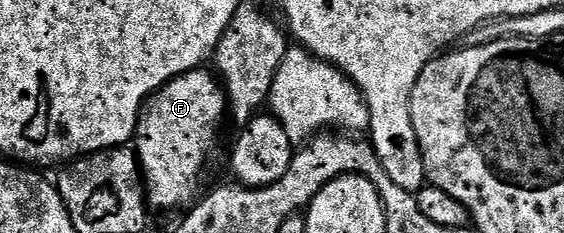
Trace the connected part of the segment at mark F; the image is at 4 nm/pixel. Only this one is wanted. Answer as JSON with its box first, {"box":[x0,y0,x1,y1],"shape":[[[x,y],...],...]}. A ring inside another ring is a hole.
{"box":[134,67,230,212],"shape":[[[198,67],[174,77],[152,93],[140,109],[134,151],[140,161],[149,209],[172,212],[197,199],[200,175],[220,140],[220,123],[230,112],[223,83],[211,71],[204,71],[203,67]]]}

